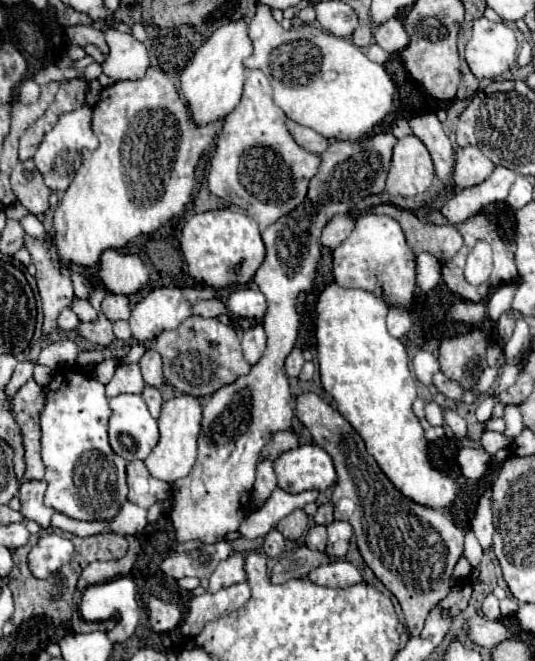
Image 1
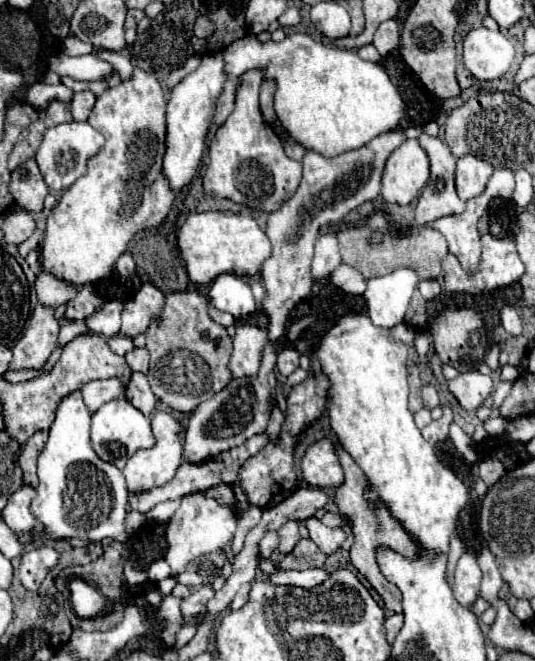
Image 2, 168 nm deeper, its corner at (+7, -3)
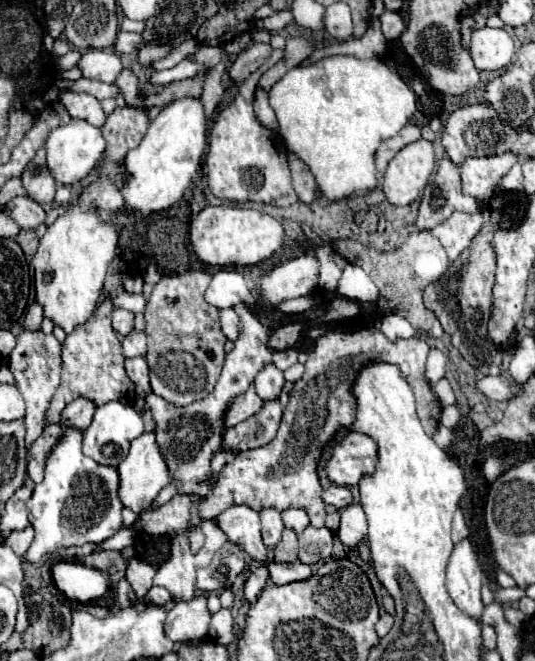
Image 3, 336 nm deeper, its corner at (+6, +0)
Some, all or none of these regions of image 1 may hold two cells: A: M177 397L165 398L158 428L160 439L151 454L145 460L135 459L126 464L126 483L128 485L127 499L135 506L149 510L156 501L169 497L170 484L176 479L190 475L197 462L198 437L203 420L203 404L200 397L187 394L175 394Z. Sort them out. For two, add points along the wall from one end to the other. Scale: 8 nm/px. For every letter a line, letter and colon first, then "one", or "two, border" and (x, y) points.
A: two, border (144, 460), (144, 465), (154, 476), (170, 483)

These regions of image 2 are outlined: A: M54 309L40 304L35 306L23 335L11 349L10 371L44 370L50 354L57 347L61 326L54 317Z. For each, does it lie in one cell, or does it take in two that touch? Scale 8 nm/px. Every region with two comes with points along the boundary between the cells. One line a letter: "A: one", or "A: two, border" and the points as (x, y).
A: one

